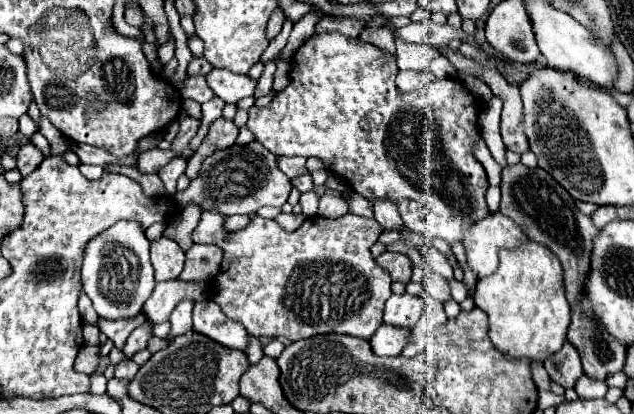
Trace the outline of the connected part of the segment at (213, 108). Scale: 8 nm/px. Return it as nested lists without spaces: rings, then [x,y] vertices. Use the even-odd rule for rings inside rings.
[[[215,97],[212,100],[201,105],[201,111],[203,115],[201,121],[202,124],[200,125],[196,136],[189,143],[194,152],[201,145],[202,140],[208,132],[210,123],[222,116],[222,111],[225,105],[226,103],[219,97]]]

